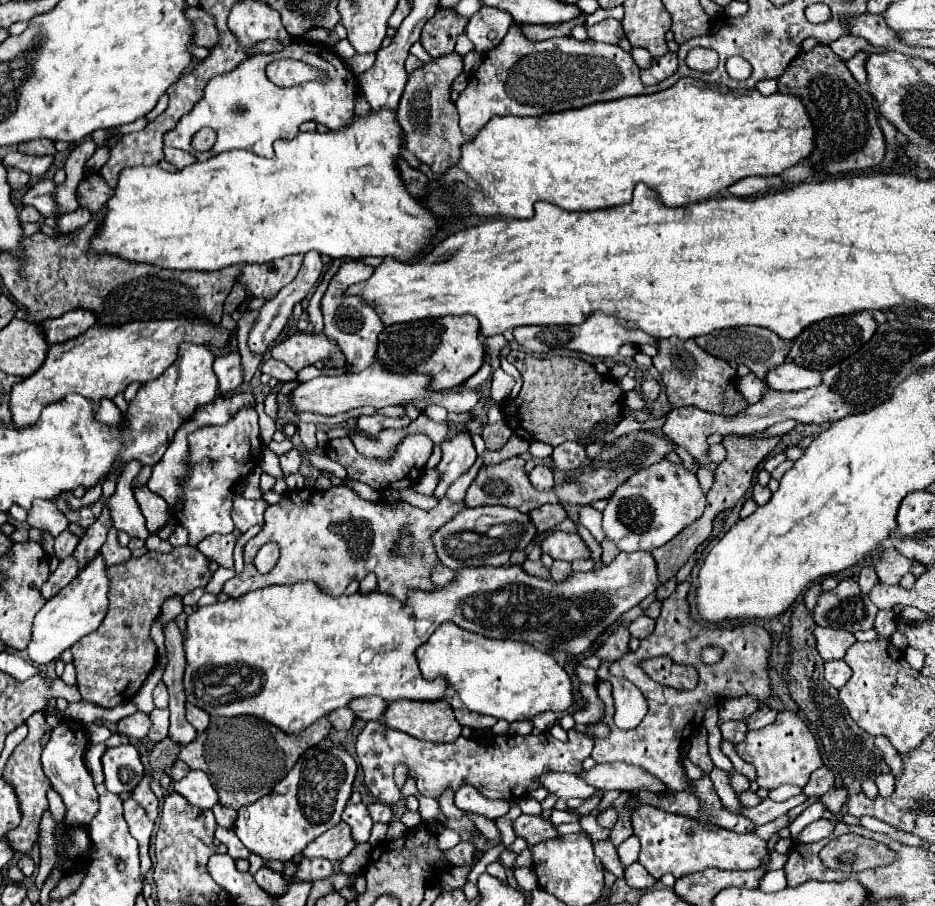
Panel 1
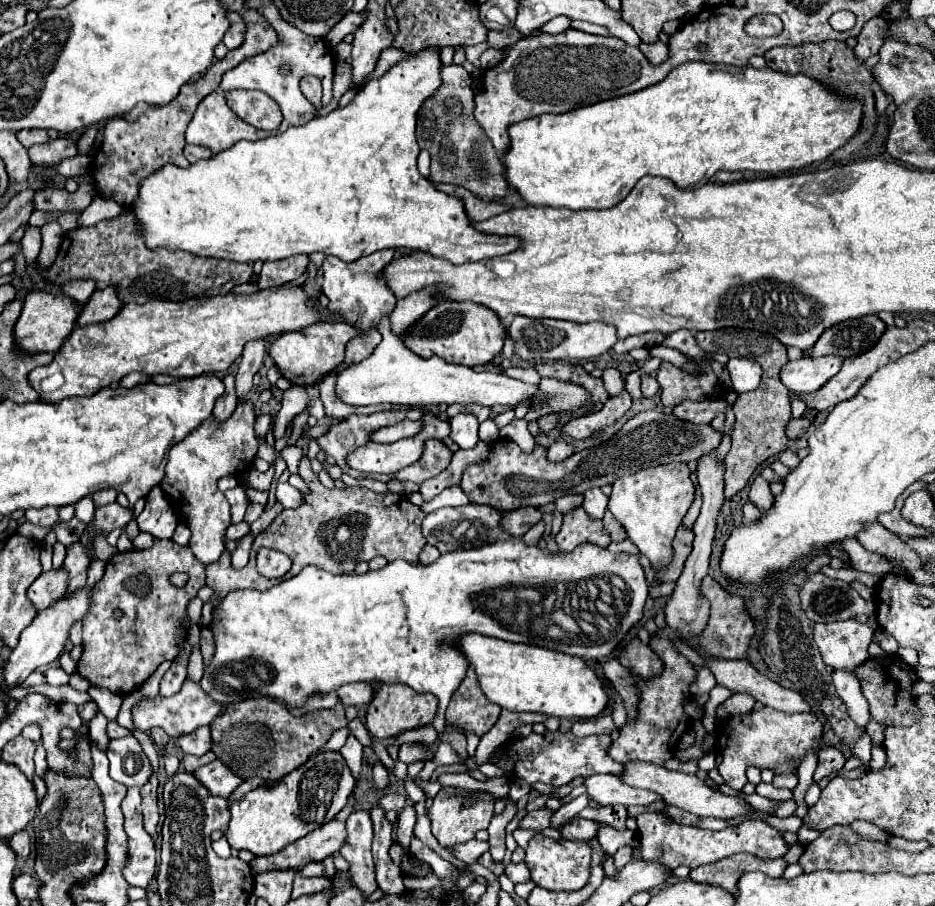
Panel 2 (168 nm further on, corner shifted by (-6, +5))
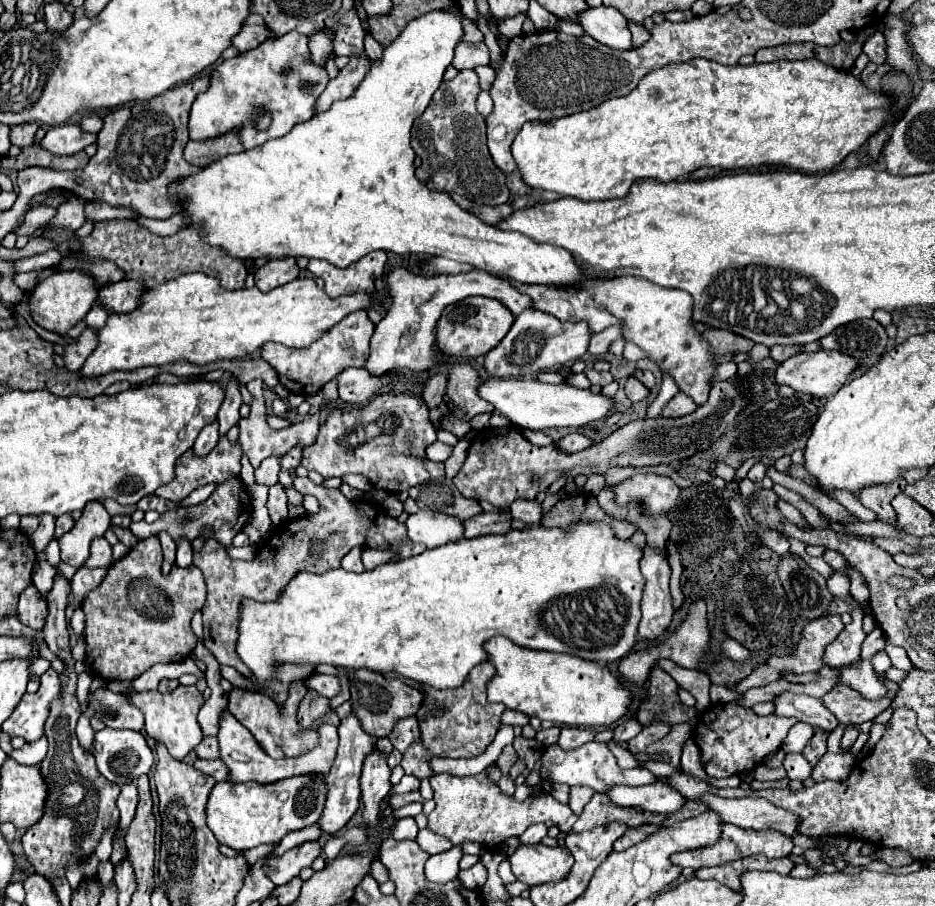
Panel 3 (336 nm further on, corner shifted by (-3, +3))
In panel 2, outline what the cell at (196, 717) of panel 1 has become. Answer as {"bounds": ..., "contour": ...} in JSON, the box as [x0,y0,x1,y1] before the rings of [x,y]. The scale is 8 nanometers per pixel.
{"bounds":[132,680,222,738],"contour":[[[186,680],[182,684],[182,690],[170,698],[164,696],[156,696],[156,700],[148,698],[148,700],[140,700],[132,706],[132,718],[134,718],[134,726],[142,732],[150,732],[154,726],[164,728],[164,732],[170,738],[180,738],[184,734],[192,734],[194,730],[198,730],[200,726],[212,724],[212,720],[222,712],[222,706],[218,702],[212,702],[212,698],[200,688],[200,684]]]}

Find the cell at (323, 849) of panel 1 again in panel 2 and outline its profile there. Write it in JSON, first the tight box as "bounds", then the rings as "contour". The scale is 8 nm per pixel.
{"bounds":[250,820,344,874],"contour":[[[332,820],[300,838],[300,842],[288,844],[284,850],[276,854],[256,856],[250,862],[250,868],[254,874],[270,870],[302,870],[308,862],[322,862],[326,856],[338,852],[344,844],[344,838],[344,822]]]}

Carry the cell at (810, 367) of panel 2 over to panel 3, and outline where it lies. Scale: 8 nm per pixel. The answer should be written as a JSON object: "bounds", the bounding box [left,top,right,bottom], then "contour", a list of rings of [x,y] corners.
{"bounds":[775,350,857,396],"contour":[[[819,350],[813,354],[801,352],[791,356],[789,360],[785,360],[777,370],[775,370],[775,382],[777,386],[791,386],[795,392],[803,392],[803,394],[811,394],[811,396],[831,396],[833,392],[837,392],[847,380],[849,376],[857,370],[857,360],[841,354],[837,350]]]}

